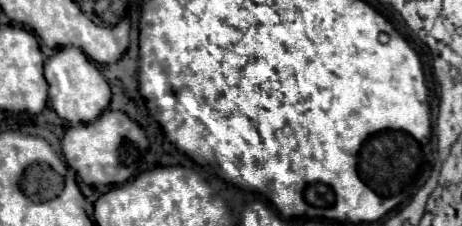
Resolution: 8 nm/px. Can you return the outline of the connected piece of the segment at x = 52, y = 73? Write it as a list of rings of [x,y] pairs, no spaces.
[[[63,47],[45,61],[45,79],[49,83],[49,101],[55,113],[69,123],[87,123],[99,117],[111,101],[111,89],[99,69],[83,55],[81,49]]]

